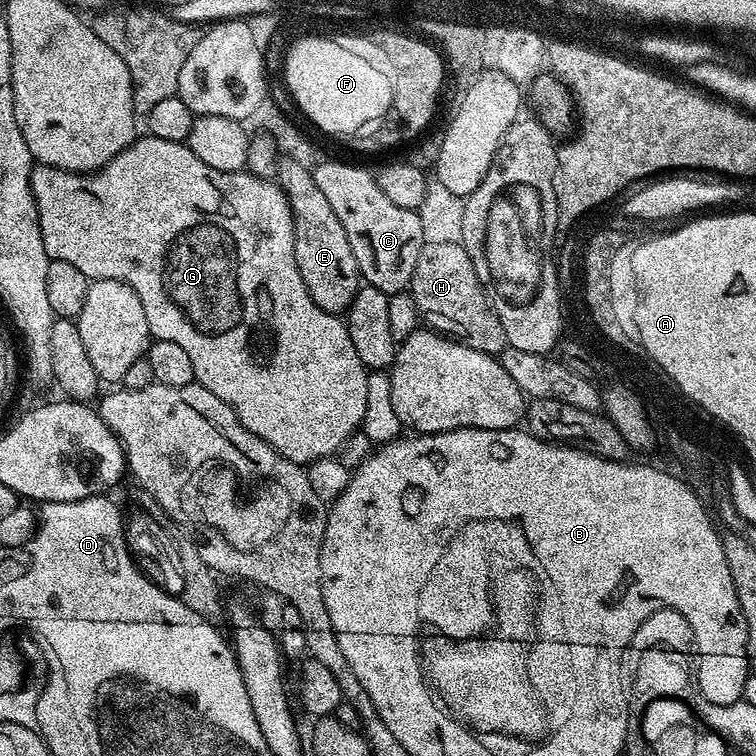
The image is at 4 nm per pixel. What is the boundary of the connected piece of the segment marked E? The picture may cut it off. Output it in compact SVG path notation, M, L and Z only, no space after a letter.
M293 163L287 167L279 169L278 183L288 197L294 218L294 254L302 282L306 282L306 290L317 306L331 316L340 316L347 313L354 294L362 287L358 262L354 262L354 252L350 250L342 222L338 222L338 214L326 202L322 190L318 190L311 171Z

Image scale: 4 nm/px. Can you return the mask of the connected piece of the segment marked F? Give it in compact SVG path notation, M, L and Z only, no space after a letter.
M304 36L293 42L284 60L284 80L297 106L332 136L356 134L378 122L389 100L388 83L376 64L324 36Z

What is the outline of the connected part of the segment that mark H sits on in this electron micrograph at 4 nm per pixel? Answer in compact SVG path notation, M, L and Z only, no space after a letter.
M425 244L414 266L410 291L423 323L429 329L459 340L487 356L496 356L500 351L505 351L508 339L502 330L502 322L498 322L496 309L484 290L481 273L470 254L466 254L463 244Z

